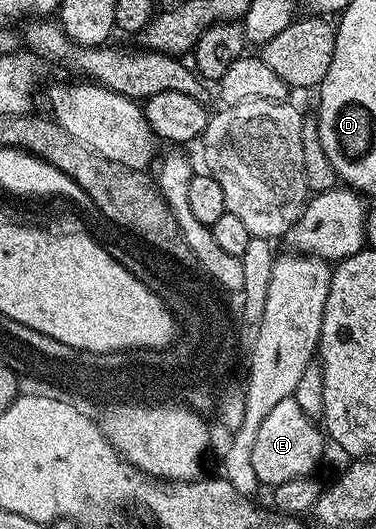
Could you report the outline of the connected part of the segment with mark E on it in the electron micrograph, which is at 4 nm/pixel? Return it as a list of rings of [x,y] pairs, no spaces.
[[[291,397],[279,401],[261,422],[256,432],[256,445],[252,445],[252,469],[256,469],[259,484],[266,486],[267,483],[267,488],[273,489],[282,482],[313,476],[326,447],[328,439],[323,428],[302,412]]]

